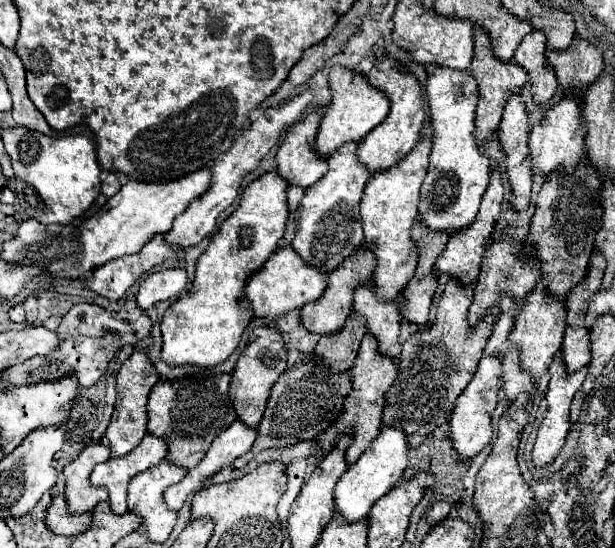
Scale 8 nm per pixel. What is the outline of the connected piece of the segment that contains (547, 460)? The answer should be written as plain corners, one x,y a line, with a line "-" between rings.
557,353
553,357
553,363
549,367
549,373
551,373
551,381
549,381
549,389
545,393
545,399
547,399
547,413
545,413
545,419
541,421
541,427
539,427
539,433
537,433
537,441
533,445
533,467
535,469
543,469
547,465
551,465
551,461
557,457
557,453
561,451
561,447
565,445
565,437
569,433
569,407
571,407
571,401
575,397
575,393
581,389
583,385
583,379
587,375
587,367
575,371
573,375
569,375
565,371
565,365
563,365
563,359
561,359
561,353

